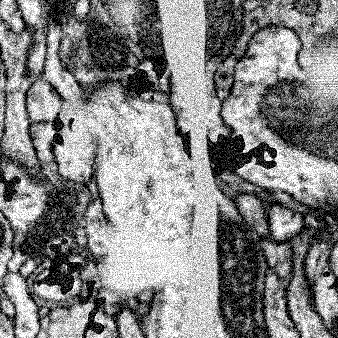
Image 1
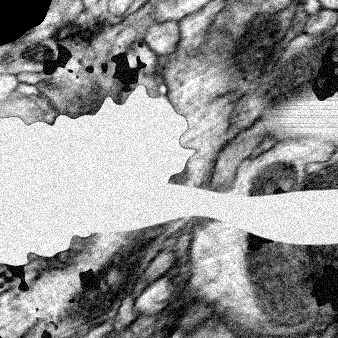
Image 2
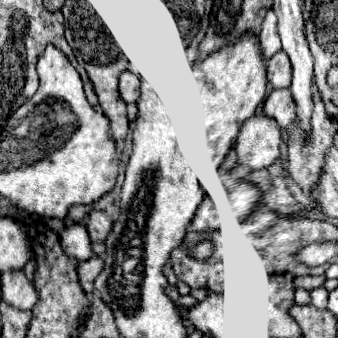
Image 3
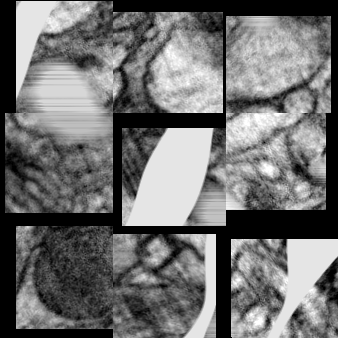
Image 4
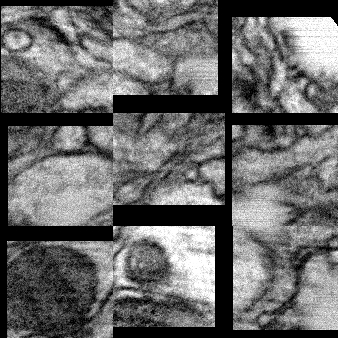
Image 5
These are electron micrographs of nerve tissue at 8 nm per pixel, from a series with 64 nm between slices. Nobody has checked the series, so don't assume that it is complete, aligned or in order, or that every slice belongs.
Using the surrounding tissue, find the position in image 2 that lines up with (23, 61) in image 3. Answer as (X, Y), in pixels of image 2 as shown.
(332, 164)

